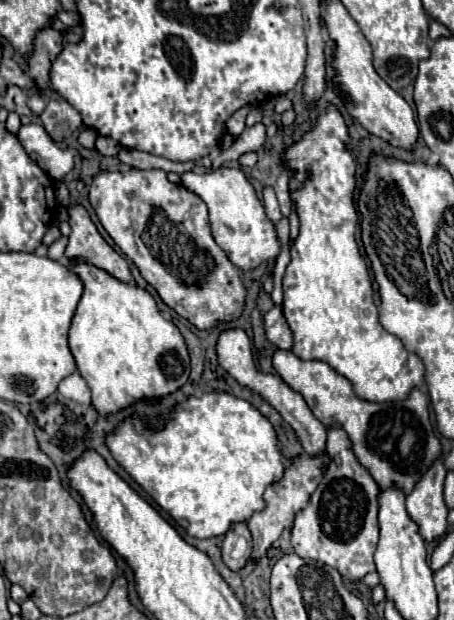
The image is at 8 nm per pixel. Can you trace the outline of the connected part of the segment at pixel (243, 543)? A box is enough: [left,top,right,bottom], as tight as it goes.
[223,524,251,572]

